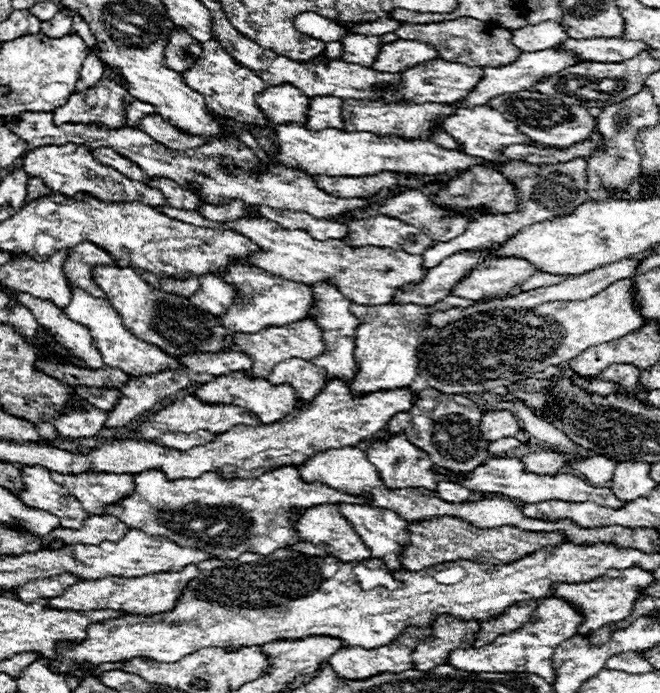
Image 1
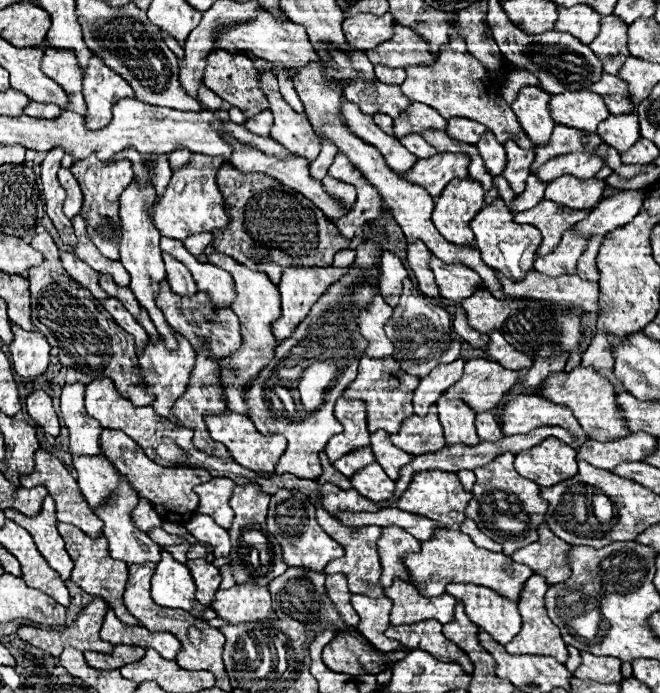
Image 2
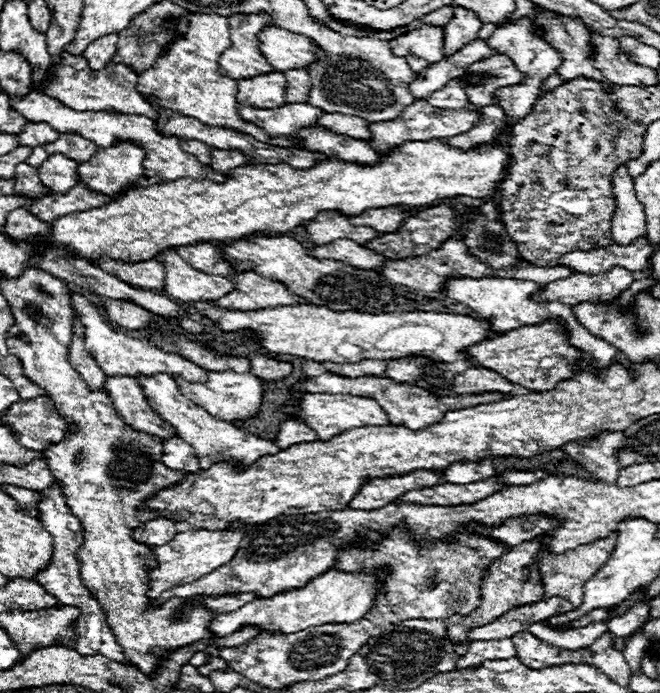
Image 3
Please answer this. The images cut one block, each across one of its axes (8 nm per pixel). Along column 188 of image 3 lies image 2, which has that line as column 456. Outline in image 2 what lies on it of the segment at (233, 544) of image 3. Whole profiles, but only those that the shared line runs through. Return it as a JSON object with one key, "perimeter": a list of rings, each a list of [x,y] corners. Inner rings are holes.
{"perimeter":[[[450,528],[438,530],[438,534],[434,534],[434,542],[422,542],[422,550],[418,554],[406,554],[402,562],[406,564],[410,572],[412,584],[426,598],[442,594],[446,584],[462,582],[462,584],[486,586],[510,600],[518,600],[524,582],[532,576],[530,568],[514,562],[510,556],[504,556],[502,552],[490,552],[484,548],[476,548],[470,536],[458,530],[450,530]]]}

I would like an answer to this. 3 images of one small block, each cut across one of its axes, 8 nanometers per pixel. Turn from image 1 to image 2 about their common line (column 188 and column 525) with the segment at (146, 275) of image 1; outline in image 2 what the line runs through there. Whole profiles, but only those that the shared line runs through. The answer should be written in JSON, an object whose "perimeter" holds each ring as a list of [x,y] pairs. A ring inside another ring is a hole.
{"perimeter":[[[532,270],[526,280],[522,282],[510,282],[506,276],[498,274],[498,280],[502,284],[502,290],[510,296],[528,296],[534,300],[548,300],[556,302],[560,306],[578,306],[586,312],[600,312],[598,304],[598,284],[580,280],[576,274],[566,274],[558,278],[548,278],[544,274],[538,274]]]}

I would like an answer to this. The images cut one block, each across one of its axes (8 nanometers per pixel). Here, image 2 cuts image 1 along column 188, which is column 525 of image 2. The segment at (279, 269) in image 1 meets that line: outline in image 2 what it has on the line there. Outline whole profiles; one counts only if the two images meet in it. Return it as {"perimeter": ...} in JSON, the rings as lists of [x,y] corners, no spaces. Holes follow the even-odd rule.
{"perimeter":[[[542,200],[538,206],[514,214],[514,222],[518,224],[532,224],[542,232],[542,244],[538,248],[538,256],[548,254],[558,246],[562,234],[572,228],[576,222],[586,218],[588,210],[572,210],[560,204],[554,204],[550,200]]]}

